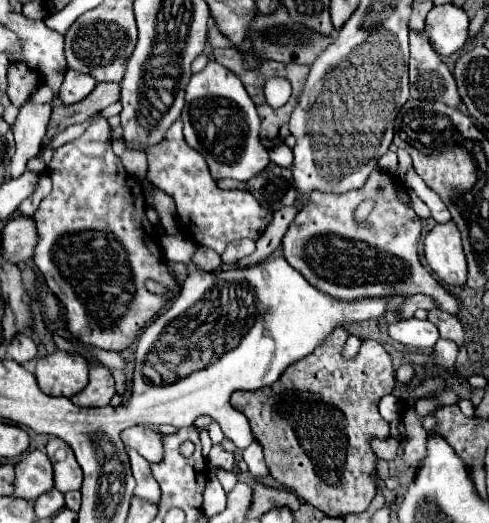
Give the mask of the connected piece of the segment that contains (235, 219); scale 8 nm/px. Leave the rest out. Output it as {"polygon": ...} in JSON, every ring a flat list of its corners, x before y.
{"polygon":[[175,121,165,139,149,147,145,153,149,159,149,181,175,199,179,229,193,243,213,247,221,255,231,241,243,237,257,239,271,223,273,213,259,205,259,201,249,191,217,187,203,155,187,145,181,121]]}

